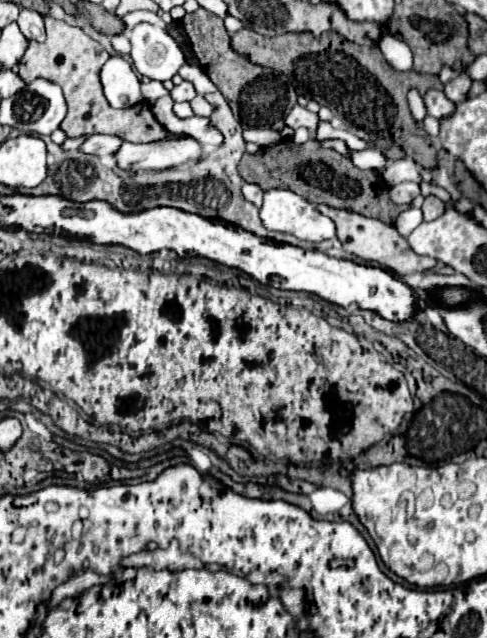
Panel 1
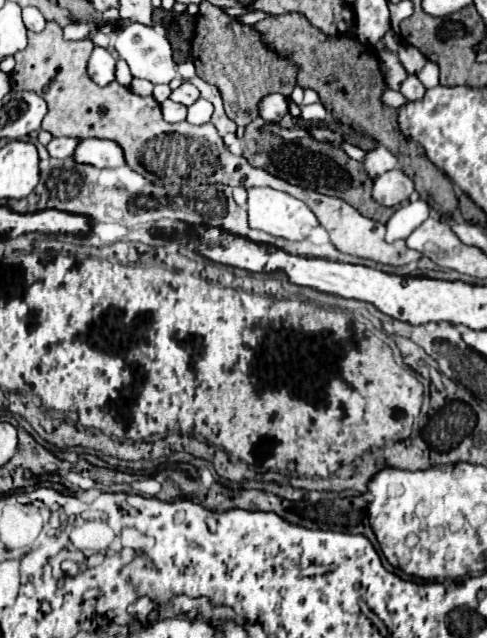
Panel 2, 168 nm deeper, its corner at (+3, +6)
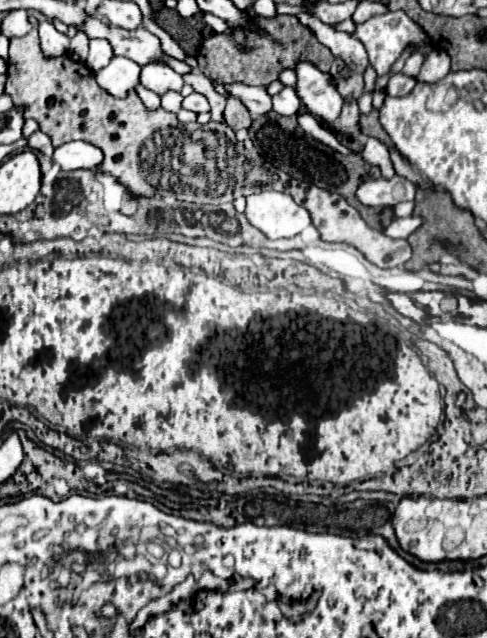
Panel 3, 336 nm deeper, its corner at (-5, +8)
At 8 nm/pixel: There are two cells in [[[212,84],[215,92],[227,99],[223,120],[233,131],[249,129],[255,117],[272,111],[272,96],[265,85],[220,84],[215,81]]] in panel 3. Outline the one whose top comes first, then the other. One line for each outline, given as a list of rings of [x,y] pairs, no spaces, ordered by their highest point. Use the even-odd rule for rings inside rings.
[[[212,81],[212,84],[218,95],[239,100],[253,118],[272,111],[272,96],[268,94],[265,85],[252,86],[241,82],[220,84],[215,81]]]
[[[234,97],[227,99],[223,120],[233,131],[242,128],[249,129],[253,119],[254,118],[246,111],[246,108],[239,103],[239,100]]]

